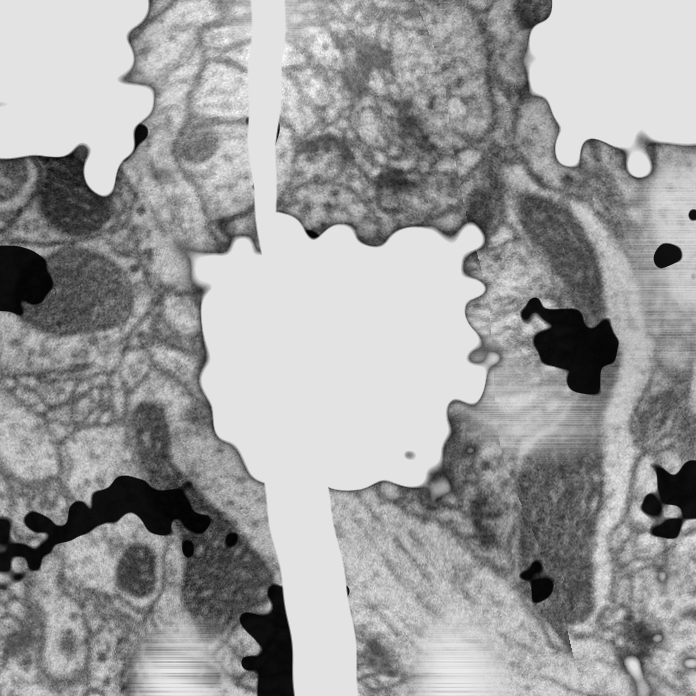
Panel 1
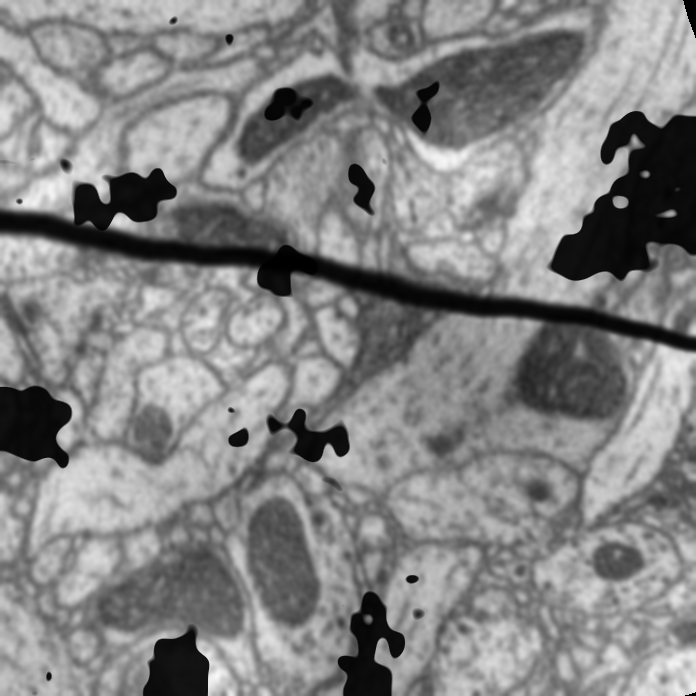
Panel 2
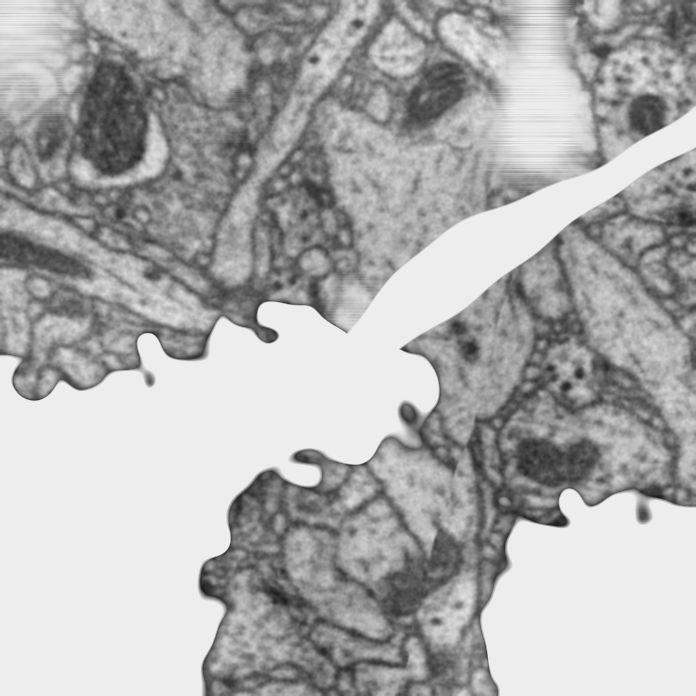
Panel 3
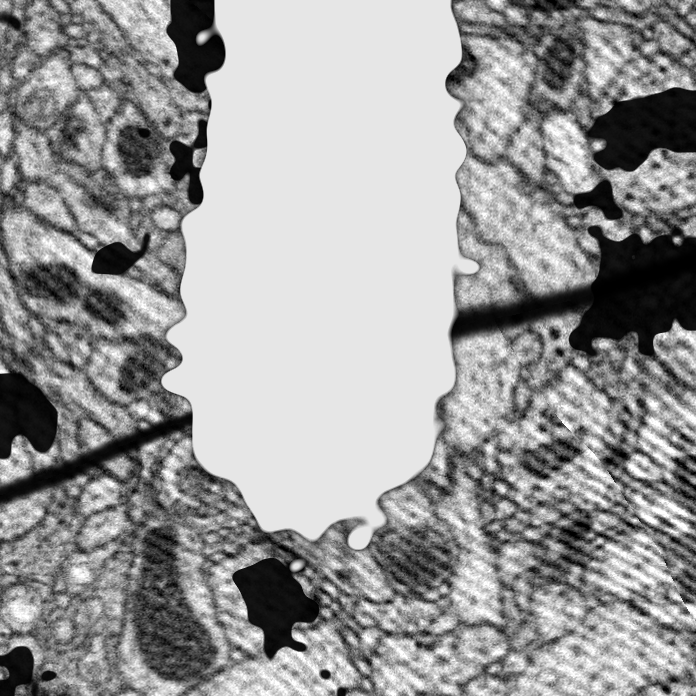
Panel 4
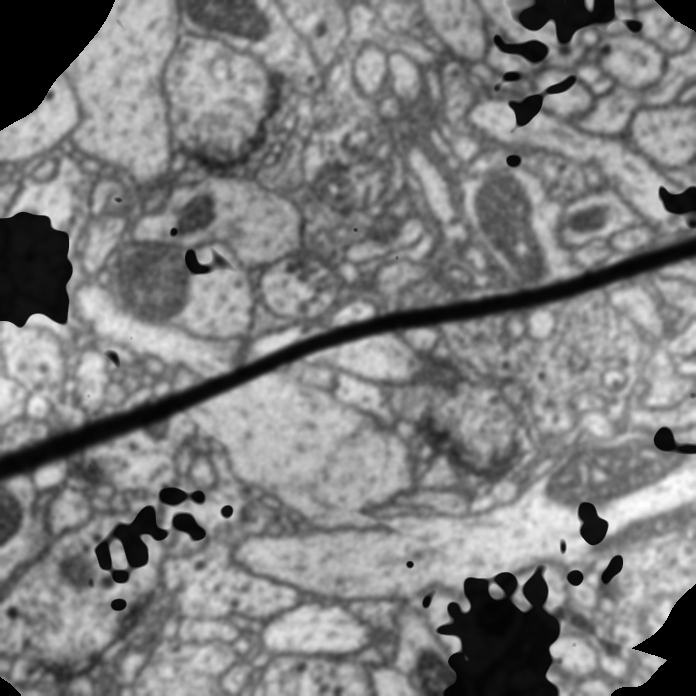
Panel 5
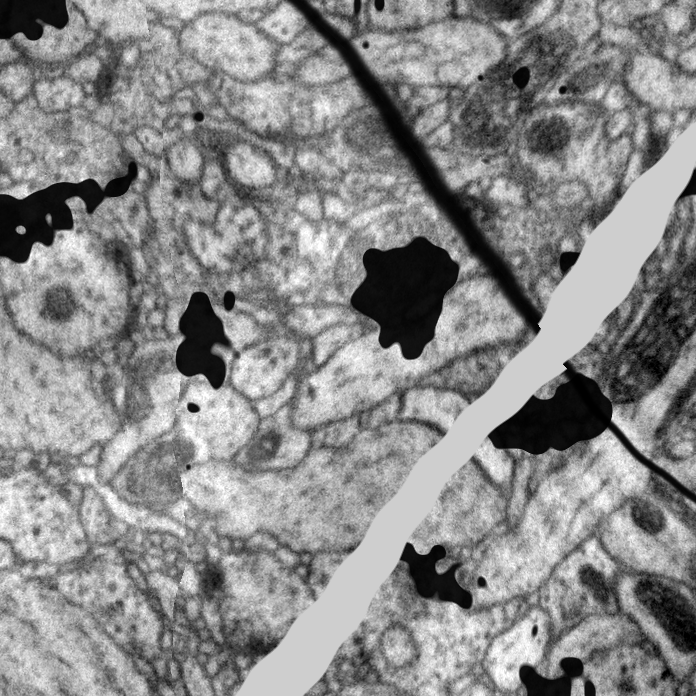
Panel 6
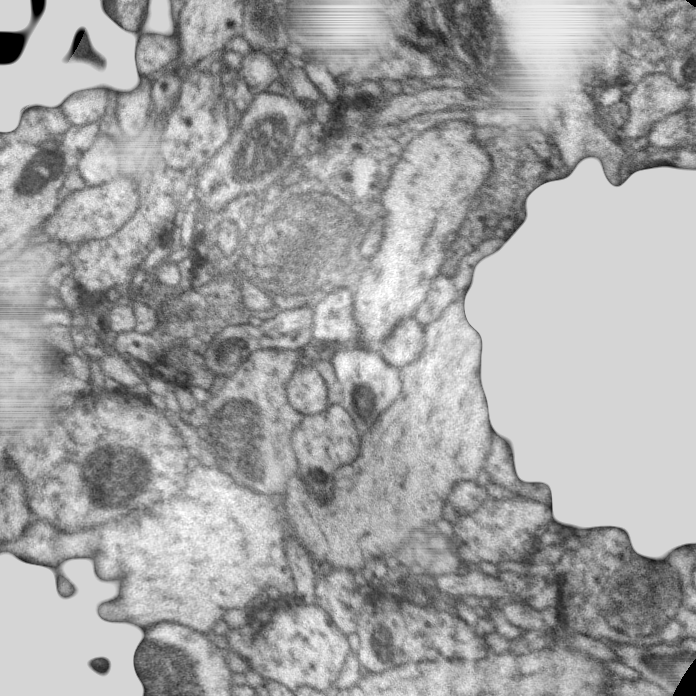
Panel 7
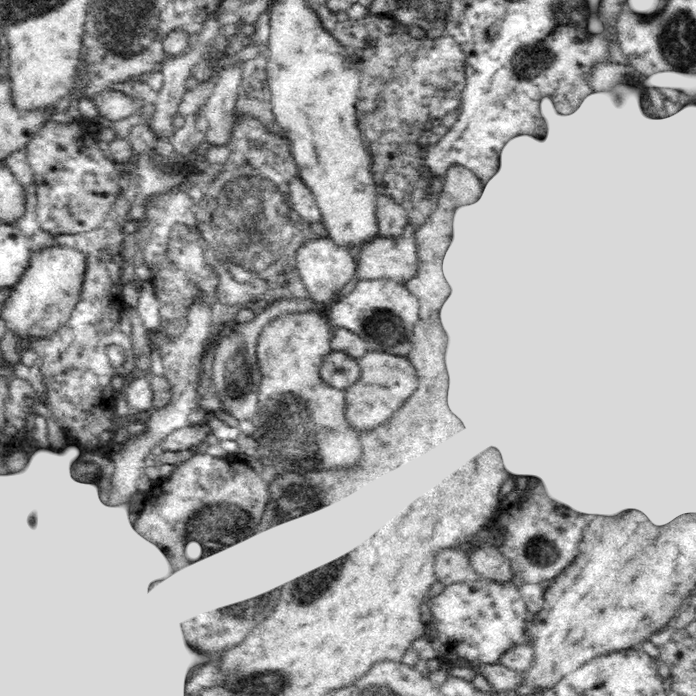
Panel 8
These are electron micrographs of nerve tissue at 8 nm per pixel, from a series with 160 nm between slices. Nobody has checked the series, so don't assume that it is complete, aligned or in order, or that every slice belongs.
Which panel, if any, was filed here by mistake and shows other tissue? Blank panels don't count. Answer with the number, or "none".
none

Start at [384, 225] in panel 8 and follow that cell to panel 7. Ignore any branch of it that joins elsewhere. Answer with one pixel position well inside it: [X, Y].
[441, 297]

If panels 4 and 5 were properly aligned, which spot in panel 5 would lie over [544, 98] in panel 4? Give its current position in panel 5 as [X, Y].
[416, 652]

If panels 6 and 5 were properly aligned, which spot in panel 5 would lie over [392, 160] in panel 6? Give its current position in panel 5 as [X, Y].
[501, 243]

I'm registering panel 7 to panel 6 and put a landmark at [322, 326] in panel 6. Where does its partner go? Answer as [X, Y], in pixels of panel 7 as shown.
[306, 323]

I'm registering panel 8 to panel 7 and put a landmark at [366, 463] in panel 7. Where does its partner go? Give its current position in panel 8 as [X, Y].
[431, 388]

